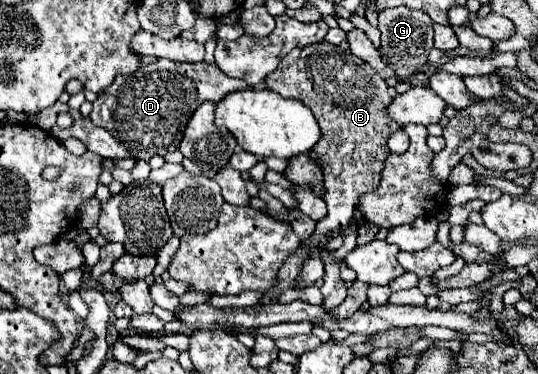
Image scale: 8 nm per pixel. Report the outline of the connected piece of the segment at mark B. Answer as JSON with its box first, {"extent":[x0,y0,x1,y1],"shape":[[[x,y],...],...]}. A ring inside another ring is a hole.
{"extent":[256,41,402,305],"shape":[[[322,41],[294,49],[264,81],[270,91],[302,101],[314,113],[322,129],[322,139],[314,145],[314,151],[320,157],[320,165],[324,171],[324,201],[328,205],[328,215],[316,223],[314,235],[286,259],[286,263],[278,271],[276,283],[268,291],[264,291],[262,299],[256,305],[278,303],[280,291],[292,289],[296,285],[296,279],[302,273],[302,265],[310,257],[308,253],[324,243],[324,237],[330,231],[342,229],[352,221],[360,197],[378,189],[384,163],[390,155],[390,149],[386,145],[388,137],[402,129],[392,117],[388,117],[388,105],[392,103],[392,97],[388,93],[384,75],[380,71],[374,71],[366,61],[358,59],[348,49],[350,47],[346,41],[340,45]]]}

